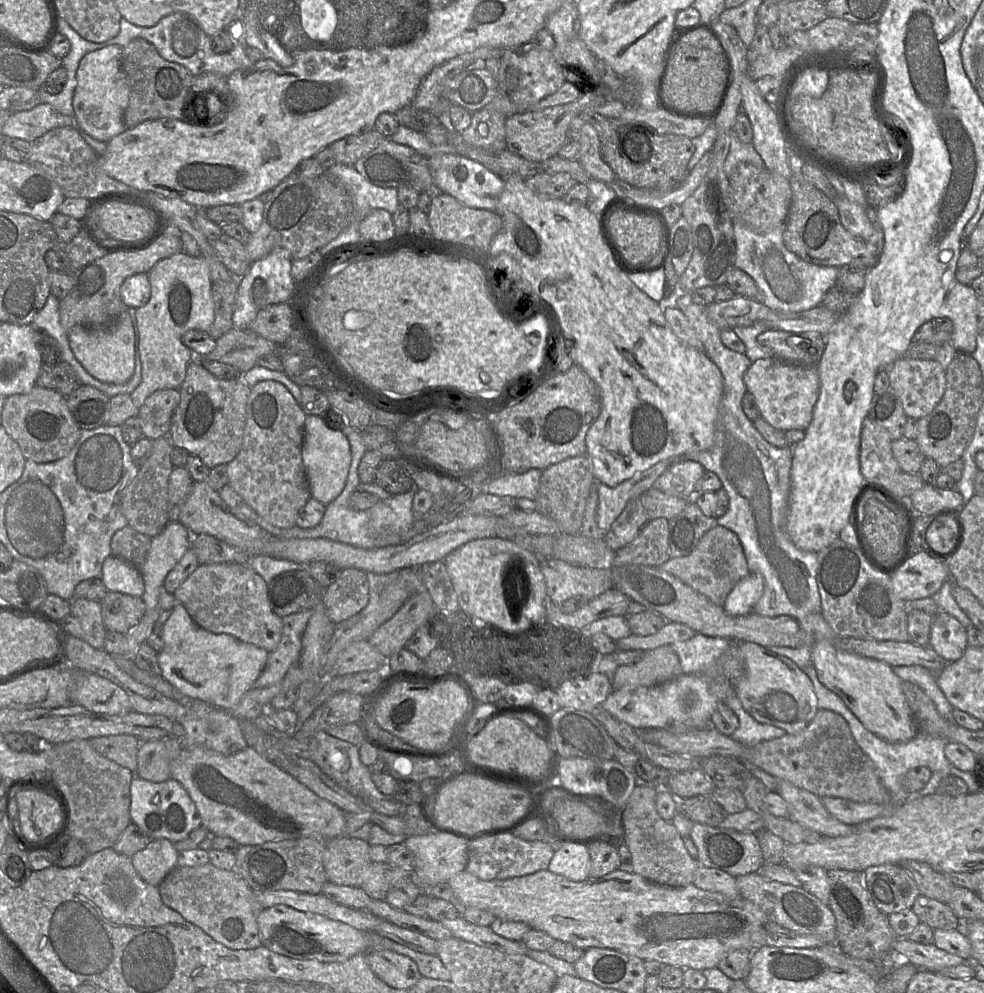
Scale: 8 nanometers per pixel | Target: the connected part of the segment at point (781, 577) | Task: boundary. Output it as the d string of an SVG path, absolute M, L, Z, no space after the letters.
M679 291L672 300L672 305L679 308L694 328L697 337L703 343L708 357L717 365L723 377L723 394L719 404L715 424L714 443L708 450L687 454L683 459L699 462L706 471L714 472L722 482L722 488L729 497L727 512L717 519L718 525L724 526L737 534L743 546L749 571L761 574L764 580L764 591L753 609L759 616L788 616L797 619L808 632L808 616L821 613L821 598L817 584L817 553L799 549L788 535L785 525L788 513L789 493L791 486L791 468L793 461L792 447L778 448L767 442L754 423L746 416L742 399L747 392L744 374L752 361L745 355L727 348L721 341L720 332L707 317L706 306L692 302L690 291Z

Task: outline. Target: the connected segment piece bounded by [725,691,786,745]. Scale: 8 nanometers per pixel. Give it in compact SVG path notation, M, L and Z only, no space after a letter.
M735 691L725 703L738 716L739 726L732 737L744 745L754 745L762 741L780 738L786 731L772 725L756 721L741 705Z

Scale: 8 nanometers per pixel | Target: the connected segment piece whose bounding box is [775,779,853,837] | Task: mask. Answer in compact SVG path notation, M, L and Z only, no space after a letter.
M776 779L775 791L787 802L789 806L789 819L809 828L823 836L840 837L852 833L853 826L847 825L827 811L819 796L808 790L795 786L784 779Z

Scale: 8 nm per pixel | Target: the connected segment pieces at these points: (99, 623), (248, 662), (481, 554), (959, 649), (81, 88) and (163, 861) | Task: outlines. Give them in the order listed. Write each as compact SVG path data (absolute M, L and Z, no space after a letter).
M73 599L71 614L80 621L83 639L92 647L103 649L107 628L103 623L100 601Z
M176 602L164 624L164 646L158 653L161 675L184 695L206 702L214 707L229 710L254 685L264 670L269 652L254 644L243 642L229 634L215 634L200 627L183 604Z
M483 538L460 546L443 562L461 610L488 628L517 635L546 621L547 590L540 559L511 540Z
M939 612L932 621L929 646L948 663L958 661L968 648L967 629L955 617Z
M109 45L87 53L80 61L73 97L76 127L90 137L108 142L126 130L124 113L129 104L129 84L121 68L122 47Z
M154 839L131 857L138 875L148 884L157 886L177 867L179 852L167 839Z

